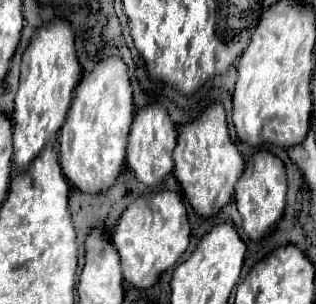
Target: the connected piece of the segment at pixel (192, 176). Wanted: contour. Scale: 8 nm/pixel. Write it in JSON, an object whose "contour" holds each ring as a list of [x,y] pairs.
{"contour":[[[220,101],[210,103],[194,121],[178,127],[178,145],[174,149],[174,175],[182,185],[184,197],[198,215],[210,217],[218,213],[226,203],[230,203],[234,195],[234,183],[240,179],[242,171],[244,159],[230,139],[226,113]]]}

